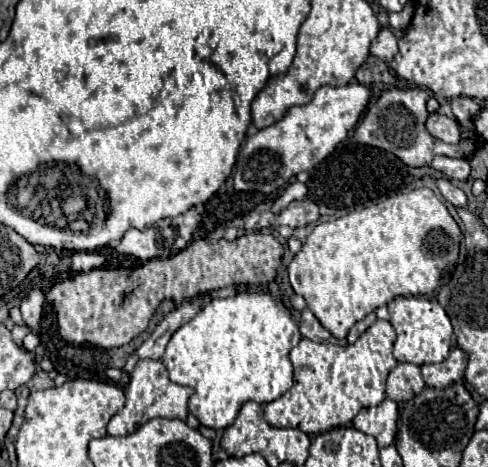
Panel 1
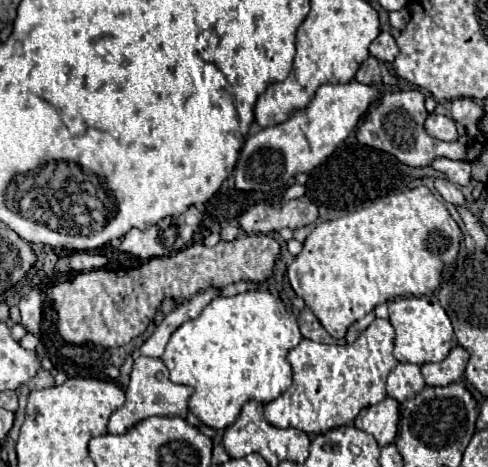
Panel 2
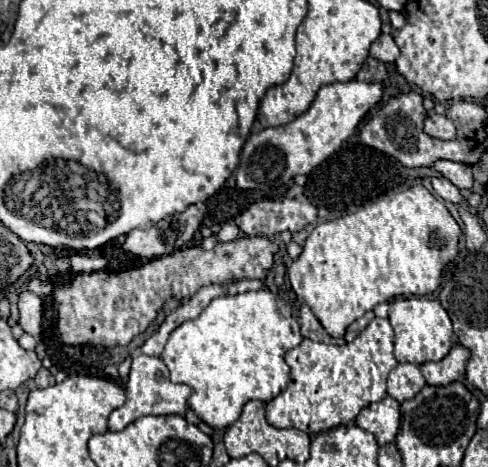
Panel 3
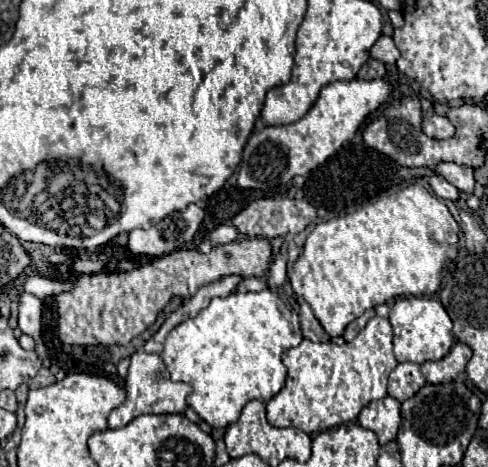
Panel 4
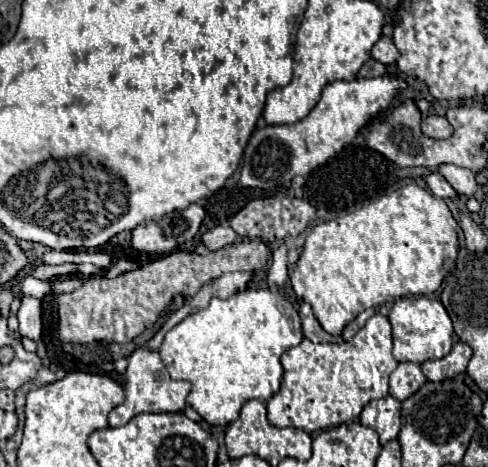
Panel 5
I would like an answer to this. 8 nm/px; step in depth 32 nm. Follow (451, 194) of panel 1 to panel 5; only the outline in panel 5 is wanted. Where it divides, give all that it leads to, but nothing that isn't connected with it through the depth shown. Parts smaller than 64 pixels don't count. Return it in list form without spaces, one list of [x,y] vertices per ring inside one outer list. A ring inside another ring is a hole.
[[[432,172],[428,178],[426,178],[426,182],[428,182],[428,188],[434,192],[434,196],[438,196],[438,198],[456,198],[458,194],[456,194],[456,190],[444,180],[444,176],[440,176],[438,172]]]

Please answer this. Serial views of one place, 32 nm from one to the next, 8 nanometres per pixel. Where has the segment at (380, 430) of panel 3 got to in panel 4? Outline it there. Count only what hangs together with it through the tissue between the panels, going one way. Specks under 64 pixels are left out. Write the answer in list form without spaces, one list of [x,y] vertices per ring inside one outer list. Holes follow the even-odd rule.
[[[392,396],[370,402],[362,408],[358,424],[366,430],[372,430],[378,436],[380,446],[392,442],[400,428],[400,402]]]

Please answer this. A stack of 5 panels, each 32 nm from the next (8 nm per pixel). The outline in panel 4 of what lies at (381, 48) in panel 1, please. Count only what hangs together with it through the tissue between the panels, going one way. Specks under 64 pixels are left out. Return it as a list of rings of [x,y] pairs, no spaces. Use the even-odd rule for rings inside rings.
[[[380,36],[376,40],[376,44],[370,48],[370,56],[384,64],[394,64],[400,58],[400,52],[390,36]]]

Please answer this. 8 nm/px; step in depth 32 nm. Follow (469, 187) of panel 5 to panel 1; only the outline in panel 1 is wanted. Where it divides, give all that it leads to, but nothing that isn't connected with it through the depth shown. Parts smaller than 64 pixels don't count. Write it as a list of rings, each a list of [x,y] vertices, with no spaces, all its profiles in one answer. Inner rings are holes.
[[[434,156],[432,168],[444,172],[452,180],[468,180],[470,174],[470,164],[466,158],[448,158],[448,156]]]

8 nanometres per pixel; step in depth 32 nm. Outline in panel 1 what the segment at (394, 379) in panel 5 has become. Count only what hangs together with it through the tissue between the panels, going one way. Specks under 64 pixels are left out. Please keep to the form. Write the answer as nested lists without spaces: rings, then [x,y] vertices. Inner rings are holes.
[[[398,364],[386,380],[386,396],[396,402],[412,400],[412,396],[420,394],[424,388],[424,378],[420,374],[420,366],[416,364]]]

